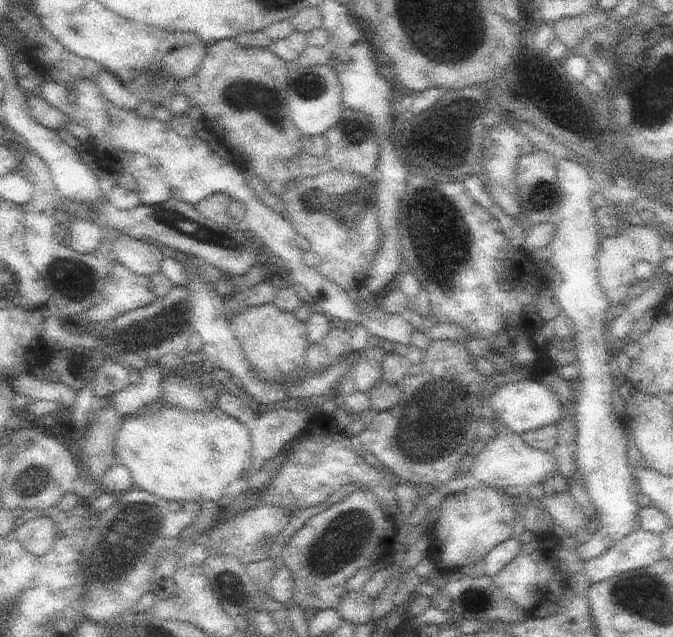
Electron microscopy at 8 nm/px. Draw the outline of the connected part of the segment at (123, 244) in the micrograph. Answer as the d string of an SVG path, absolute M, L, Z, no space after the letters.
M117 234L111 244L117 264L127 266L131 272L139 276L151 278L153 274L159 272L161 260L165 260L159 244L147 244L145 240L137 240L127 234Z

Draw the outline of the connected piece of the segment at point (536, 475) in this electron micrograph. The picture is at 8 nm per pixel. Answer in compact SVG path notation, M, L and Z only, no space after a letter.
M497 424L493 442L489 446L485 446L481 454L475 454L475 458L469 458L465 468L469 472L469 478L475 484L483 484L483 486L499 488L499 490L509 488L509 486L517 488L517 486L541 484L545 478L551 478L551 474L559 472L555 456L551 452L541 452L541 450L527 446L519 434L515 434L513 430L503 428L499 424Z

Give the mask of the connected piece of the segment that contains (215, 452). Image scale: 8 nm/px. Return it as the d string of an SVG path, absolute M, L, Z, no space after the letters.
M149 404L143 412L129 416L123 420L117 440L117 462L121 462L133 476L135 486L147 490L163 500L169 502L199 502L201 500L221 500L225 498L223 492L229 484L239 484L241 478L253 466L253 442L251 430L239 422L237 418L229 416L221 408L213 408L211 412L187 412L179 408L167 408L165 404Z

